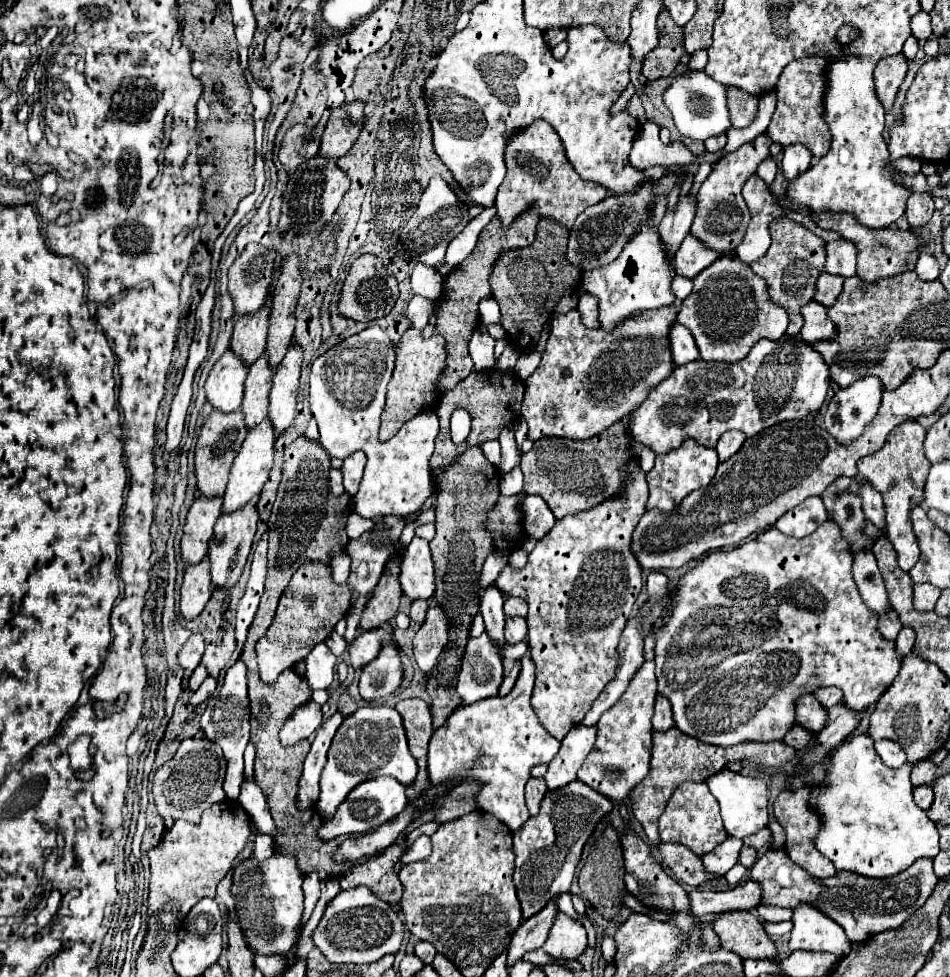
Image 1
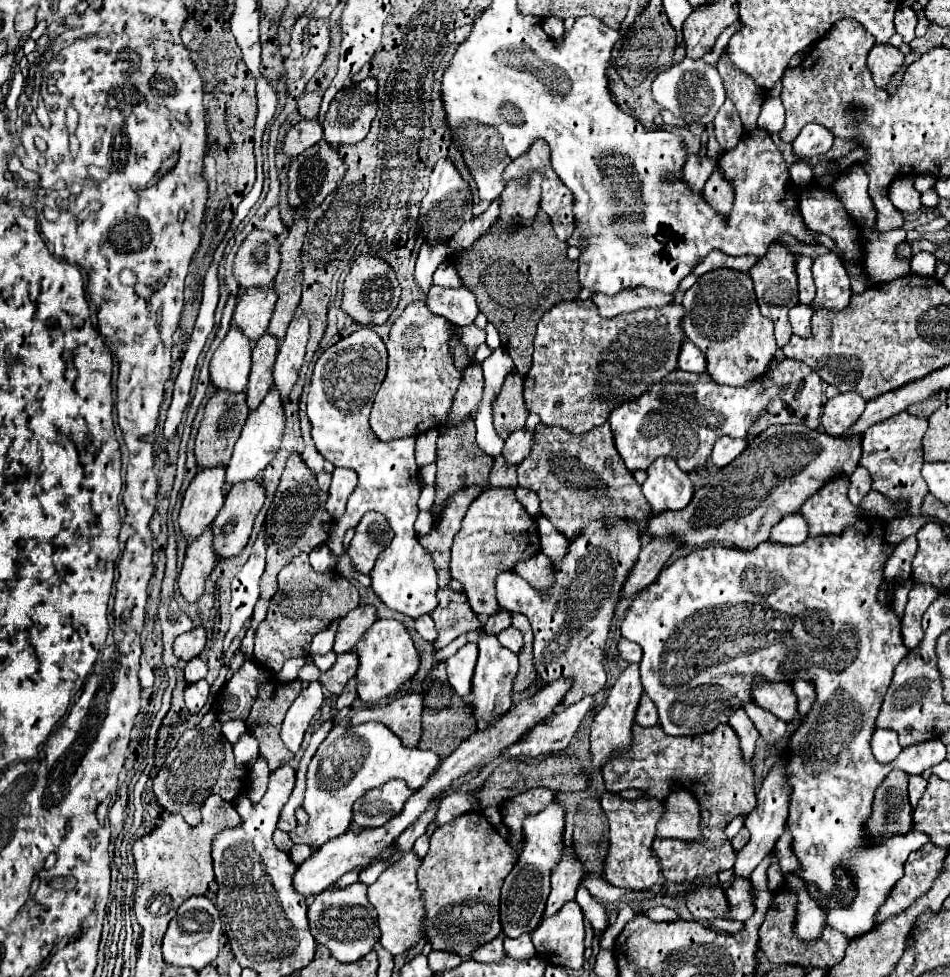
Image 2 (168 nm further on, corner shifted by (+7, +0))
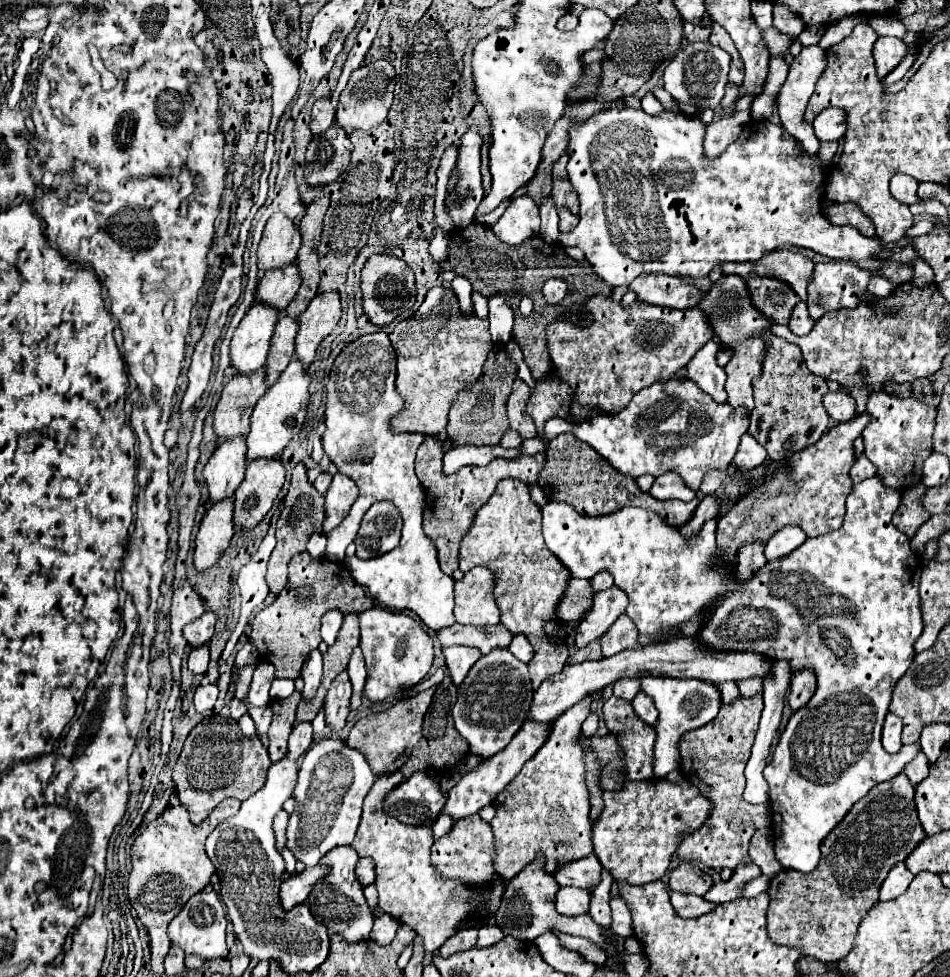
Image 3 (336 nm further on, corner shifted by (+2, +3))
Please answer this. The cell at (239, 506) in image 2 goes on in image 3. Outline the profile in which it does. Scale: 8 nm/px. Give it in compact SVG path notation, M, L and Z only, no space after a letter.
M258 458L246 466L246 476L234 492L234 526L252 530L272 508L284 484L284 468L278 458Z

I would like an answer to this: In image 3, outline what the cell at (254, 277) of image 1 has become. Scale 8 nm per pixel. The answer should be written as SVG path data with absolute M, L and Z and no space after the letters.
M274 214L266 226L258 244L258 270L274 270L294 264L300 248L298 226L284 214Z

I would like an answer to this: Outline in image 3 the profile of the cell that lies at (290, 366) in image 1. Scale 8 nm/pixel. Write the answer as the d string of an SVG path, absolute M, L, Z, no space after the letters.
M324 292L318 294L304 314L298 318L298 334L296 334L296 360L302 366L310 366L316 354L318 344L332 332L332 328L340 320L340 294Z

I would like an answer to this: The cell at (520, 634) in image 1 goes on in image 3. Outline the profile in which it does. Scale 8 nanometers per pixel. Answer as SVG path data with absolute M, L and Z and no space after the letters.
M516 634L514 638L512 638L512 642L510 642L510 646L508 646L508 650L518 658L518 660L522 660L522 662L530 662L530 658L534 656L534 650L532 650L532 646L530 646L530 642L528 642L528 638L526 636L522 636L522 634Z

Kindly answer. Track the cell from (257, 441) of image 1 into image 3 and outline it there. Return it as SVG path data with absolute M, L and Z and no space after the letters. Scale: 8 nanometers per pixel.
M296 358L290 360L288 368L280 374L278 382L268 388L268 392L256 402L252 418L250 418L250 432L246 436L246 460L256 460L256 458L274 458L278 456L286 444L300 432L300 424L304 422L306 408L310 404L308 400L308 384L310 376L306 370L300 366Z

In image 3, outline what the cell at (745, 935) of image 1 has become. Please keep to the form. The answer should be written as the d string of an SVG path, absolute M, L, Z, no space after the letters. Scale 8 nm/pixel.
M686 862L676 866L670 874L670 888L674 892L682 892L682 894L704 896L712 888L712 884L714 884L714 880L710 874L704 874Z

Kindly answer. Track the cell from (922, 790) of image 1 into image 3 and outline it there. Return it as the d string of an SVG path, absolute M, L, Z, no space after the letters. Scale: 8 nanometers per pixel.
M918 754L918 758L914 758L912 762L908 762L904 766L904 774L910 778L910 782L914 786L918 786L926 776L928 776L928 762L926 762L926 756L924 754Z

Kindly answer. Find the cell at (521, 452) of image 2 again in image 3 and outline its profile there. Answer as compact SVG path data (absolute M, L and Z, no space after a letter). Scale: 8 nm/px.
M670 378L668 382L654 382L634 394L628 406L618 414L598 414L580 424L570 424L564 418L550 418L544 424L546 442L562 432L570 432L578 440L588 442L626 476L660 476L674 470L692 490L698 490L708 472L728 470L740 436L748 430L748 410L744 406L732 408L728 402L716 402L690 382L690 378Z

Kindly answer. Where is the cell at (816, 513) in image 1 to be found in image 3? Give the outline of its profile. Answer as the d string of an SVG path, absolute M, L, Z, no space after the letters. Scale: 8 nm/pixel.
M784 526L782 530L778 530L768 542L766 542L766 558L768 560L776 560L782 558L786 554L790 554L792 550L796 550L800 544L804 544L806 540L806 532L798 526Z

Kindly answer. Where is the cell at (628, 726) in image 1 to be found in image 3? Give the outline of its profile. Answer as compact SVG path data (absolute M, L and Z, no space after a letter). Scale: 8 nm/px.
M622 678L622 680L614 682L614 696L618 696L618 698L624 698L624 700L632 702L638 692L640 692L640 680Z

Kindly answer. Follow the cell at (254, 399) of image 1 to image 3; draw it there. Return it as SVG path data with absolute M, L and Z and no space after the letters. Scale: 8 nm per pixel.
M280 316L274 336L270 340L270 350L266 358L266 386L274 386L280 372L288 366L294 354L294 336L298 330L298 322L290 316Z

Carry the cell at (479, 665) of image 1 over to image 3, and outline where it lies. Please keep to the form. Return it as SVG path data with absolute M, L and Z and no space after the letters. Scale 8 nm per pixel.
M450 646L450 648L444 648L444 656L446 656L446 666L448 666L452 682L460 686L468 670L480 658L480 652L468 646Z

